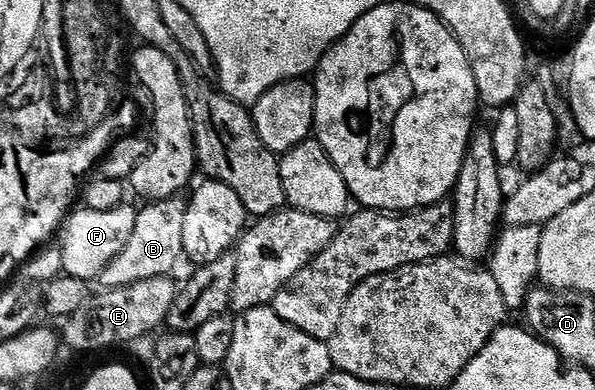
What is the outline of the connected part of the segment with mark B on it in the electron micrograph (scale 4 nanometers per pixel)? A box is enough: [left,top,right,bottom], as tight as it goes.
[98,196,187,290]

